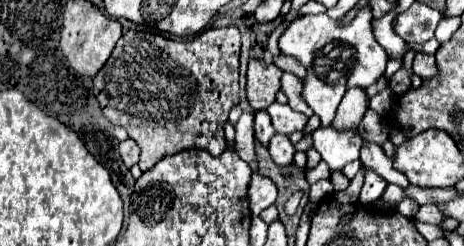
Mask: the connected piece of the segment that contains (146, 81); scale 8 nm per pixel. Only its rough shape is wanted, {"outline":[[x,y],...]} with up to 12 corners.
{"outline":[[128,31],[94,93],[138,167],[226,149],[240,31]]}

